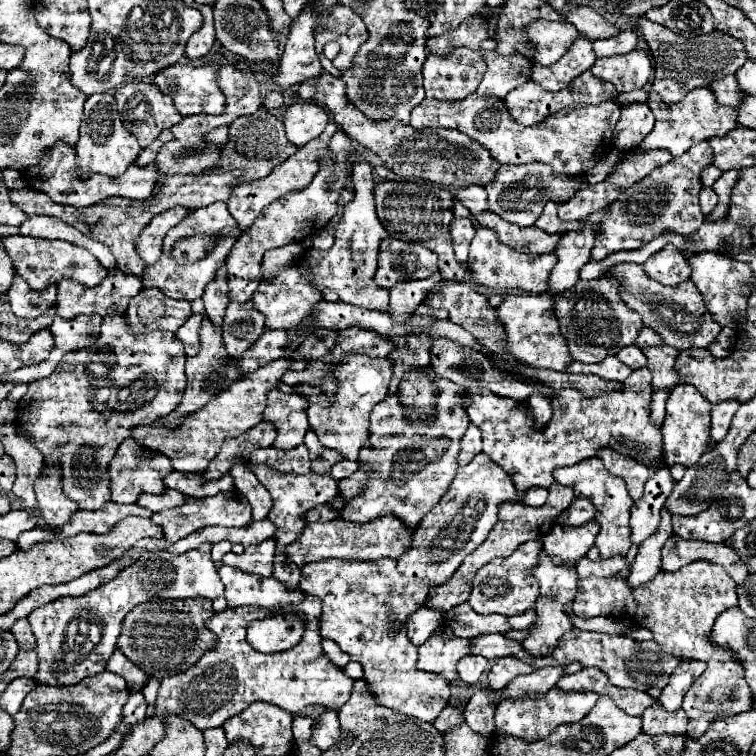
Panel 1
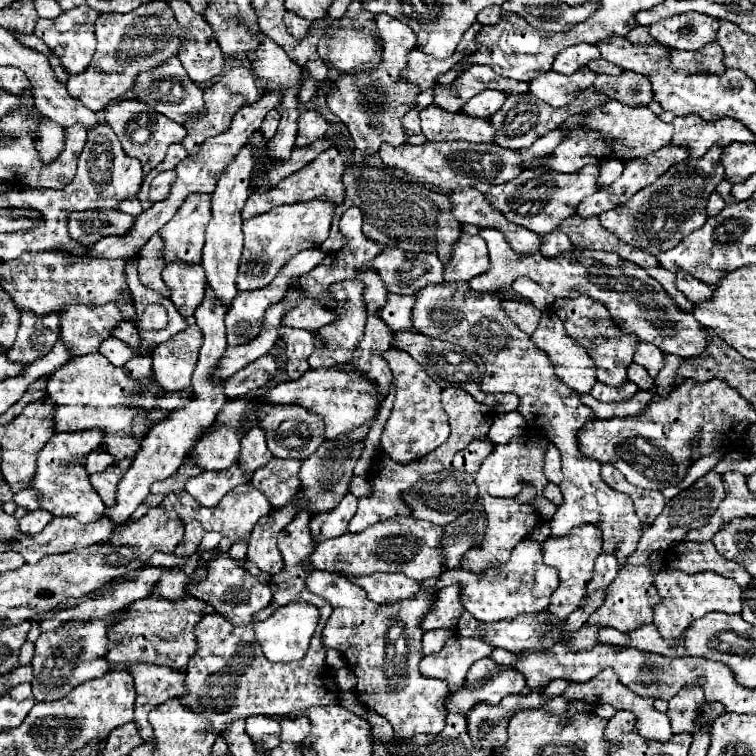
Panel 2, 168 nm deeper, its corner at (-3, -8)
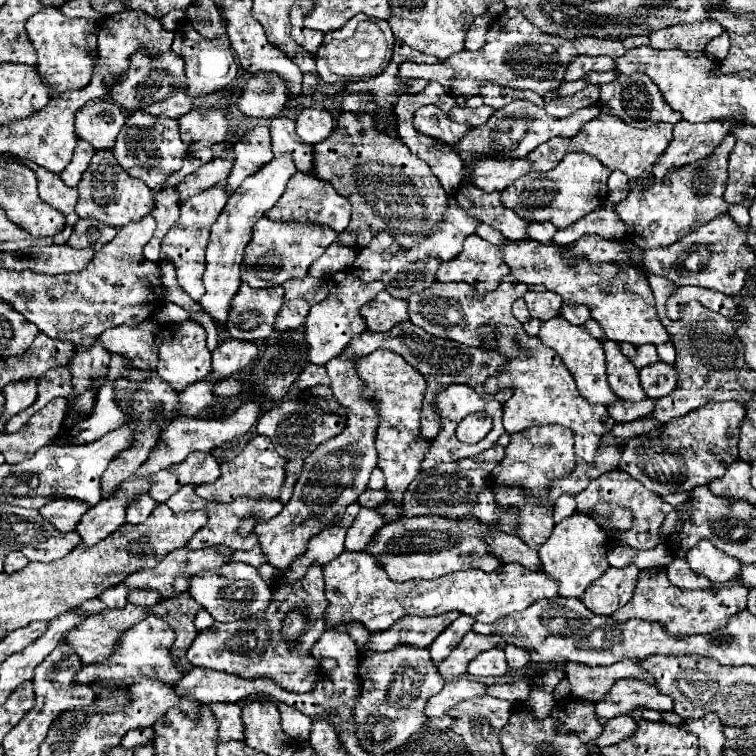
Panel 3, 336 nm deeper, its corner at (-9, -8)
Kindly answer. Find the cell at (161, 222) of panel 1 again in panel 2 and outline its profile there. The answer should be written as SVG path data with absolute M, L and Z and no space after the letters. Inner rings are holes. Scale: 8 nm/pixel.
M189 194L179 208L179 212L173 216L171 222L167 222L159 236L165 242L163 256L167 262L185 262L185 264L201 264L201 250L205 244L205 226L211 216L211 194Z

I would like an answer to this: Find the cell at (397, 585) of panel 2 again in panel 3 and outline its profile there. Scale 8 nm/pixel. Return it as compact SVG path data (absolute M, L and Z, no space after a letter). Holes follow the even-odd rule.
M343 552L337 560L323 566L325 598L329 602L325 610L327 626L333 628L343 622L361 622L371 632L383 632L391 628L399 618L407 614L437 616L449 610L467 612L477 622L497 622L499 618L529 608L541 598L555 598L559 594L557 580L545 576L543 570L521 568L521 564L503 564L497 572L461 570L437 580L409 580L393 582L385 570L367 552Z

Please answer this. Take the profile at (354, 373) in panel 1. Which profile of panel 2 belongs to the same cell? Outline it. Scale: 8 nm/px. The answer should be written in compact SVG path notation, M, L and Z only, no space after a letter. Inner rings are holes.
M317 368L307 370L305 376L297 382L281 382L275 388L271 388L261 402L269 404L299 404L315 414L323 416L327 424L327 438L335 438L343 432L349 432L351 428L365 424L371 420L377 412L377 398L375 398L375 386L369 380L363 380L363 376L355 376L355 372L339 372L339 368Z

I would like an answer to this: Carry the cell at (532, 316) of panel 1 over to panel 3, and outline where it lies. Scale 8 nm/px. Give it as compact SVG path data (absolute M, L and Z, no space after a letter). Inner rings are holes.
M555 316L547 322L541 324L541 332L539 332L539 338L543 344L547 344L549 348L553 348L561 360L565 362L565 366L569 368L571 376L575 378L577 382L577 390L579 394L593 402L593 404L611 404L613 400L617 400L617 396L613 394L613 390L609 388L607 384L607 372L605 372L605 352L603 352L603 346L599 340L593 340L593 336L589 336L589 332L585 332L583 326L575 326L575 324L569 324L565 318L561 316Z

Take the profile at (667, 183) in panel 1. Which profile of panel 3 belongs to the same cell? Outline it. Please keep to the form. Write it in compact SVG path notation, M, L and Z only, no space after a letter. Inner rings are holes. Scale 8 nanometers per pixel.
M727 134L711 156L693 164L685 164L683 168L669 172L651 188L633 190L625 200L615 204L617 216L627 226L625 238L641 248L661 248L665 244L675 244L701 224L707 224L709 220L727 212L729 204L723 200L723 192L727 184L727 158L735 142L737 140Z

